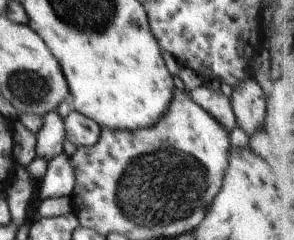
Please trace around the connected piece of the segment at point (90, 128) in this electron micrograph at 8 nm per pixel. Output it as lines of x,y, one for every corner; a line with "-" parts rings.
73,110
64,119
66,138
77,147
94,146
99,140
101,127
92,118

